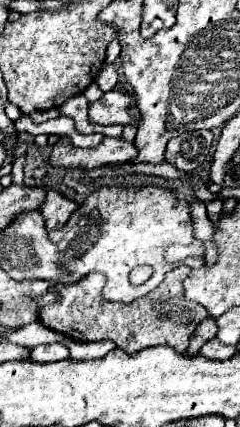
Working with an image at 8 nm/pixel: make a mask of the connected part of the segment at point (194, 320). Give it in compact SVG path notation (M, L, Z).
M191 267L173 269L165 275L159 287L131 303L115 303L103 299L103 281L99 281L99 273L91 273L75 285L51 287L51 291L55 291L59 297L55 303L47 303L39 309L39 321L45 327L59 331L75 341L109 339L129 355L153 345L169 345L177 353L185 353L191 333L209 315L203 305L187 301L183 295L183 279L189 275L189 271Z

